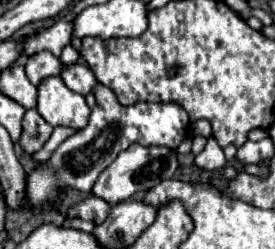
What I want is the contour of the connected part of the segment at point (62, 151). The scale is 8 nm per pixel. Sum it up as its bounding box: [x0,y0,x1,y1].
[26,84,188,206]

